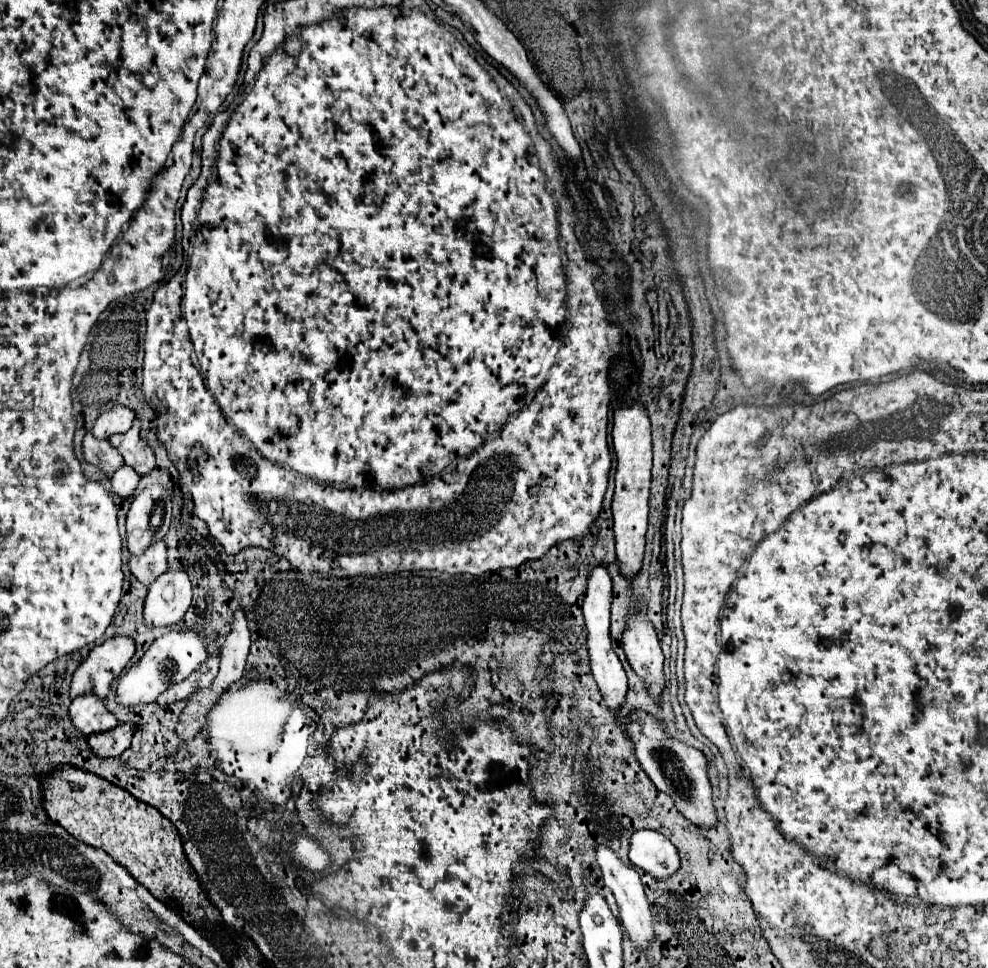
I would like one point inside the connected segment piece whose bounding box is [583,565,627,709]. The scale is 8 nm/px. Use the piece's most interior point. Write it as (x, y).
(605, 665)

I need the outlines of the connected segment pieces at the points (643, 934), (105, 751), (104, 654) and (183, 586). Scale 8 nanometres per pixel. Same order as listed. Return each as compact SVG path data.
M597 845L597 863L603 871L603 881L605 885L613 891L615 899L617 899L617 905L619 905L619 911L621 911L621 925L625 929L625 933L631 937L631 941L635 943L635 947L639 949L645 949L651 939L653 939L653 927L651 927L651 911L649 911L649 903L647 903L647 897L645 897L645 891L643 891L643 885L641 885L641 879L639 879L639 873L625 865L611 847L607 845Z
M125 721L109 731L93 733L89 737L89 745L99 757L117 757L131 745L131 737L135 731L137 731L137 723Z
M117 635L97 645L73 675L71 699L91 689L99 697L107 697L111 681L121 675L125 665L131 661L133 653L135 653L135 641L127 635Z
M169 567L159 575L147 593L143 617L147 625L175 625L191 605L191 579L185 567Z

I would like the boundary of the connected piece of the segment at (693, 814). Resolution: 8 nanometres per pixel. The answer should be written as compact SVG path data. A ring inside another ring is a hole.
M647 711L631 713L629 723L625 723L625 733L633 743L635 757L639 761L641 769L649 775L649 779L655 783L655 787L659 791L663 791L675 799L675 805L683 817L687 817L703 827L711 827L713 823L717 823L717 815L715 815L715 809L711 803L707 759L699 749L673 739L667 733L665 725Z

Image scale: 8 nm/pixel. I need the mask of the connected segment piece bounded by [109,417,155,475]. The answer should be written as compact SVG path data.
M135 417L129 431L111 435L111 445L123 455L125 463L131 465L139 475L147 475L155 467L155 453L151 445L141 437L141 419Z

